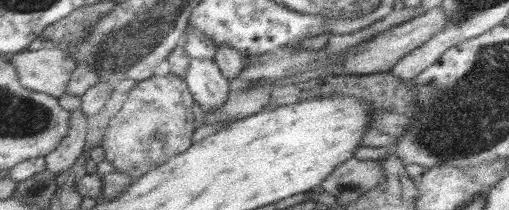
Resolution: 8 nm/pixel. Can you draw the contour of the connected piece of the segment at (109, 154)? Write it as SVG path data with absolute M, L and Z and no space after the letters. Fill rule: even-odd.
M173 72L137 82L127 96L122 109L105 127L101 145L105 159L116 171L140 178L193 146L197 127L193 113L195 98L186 79Z

